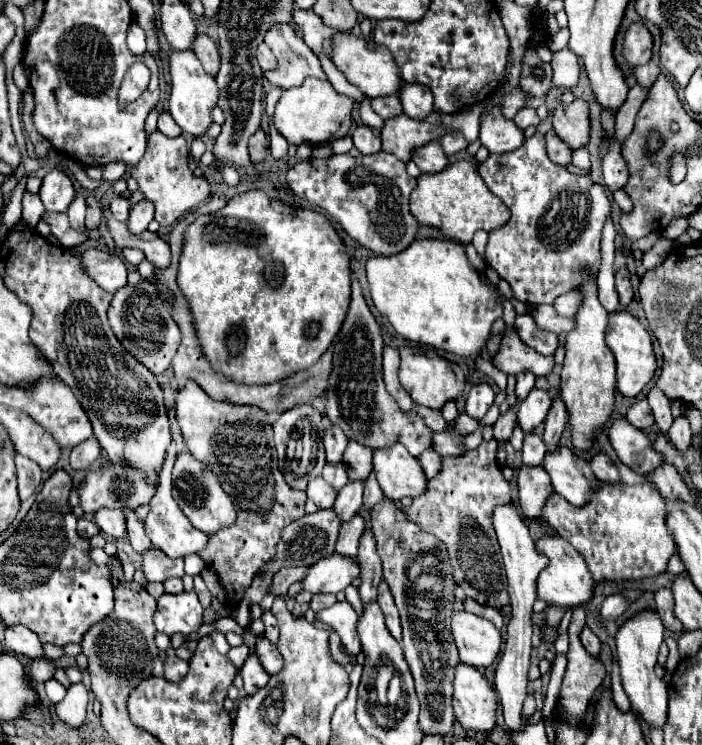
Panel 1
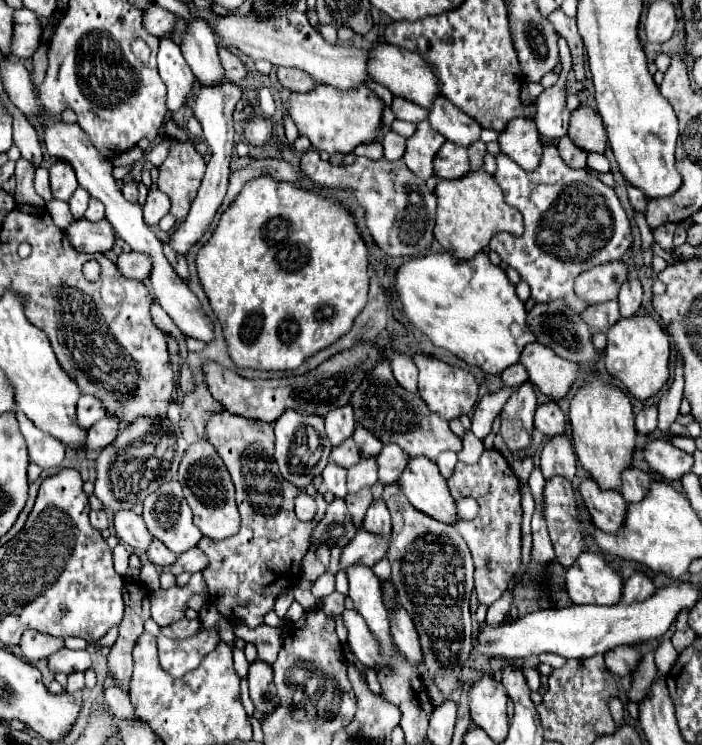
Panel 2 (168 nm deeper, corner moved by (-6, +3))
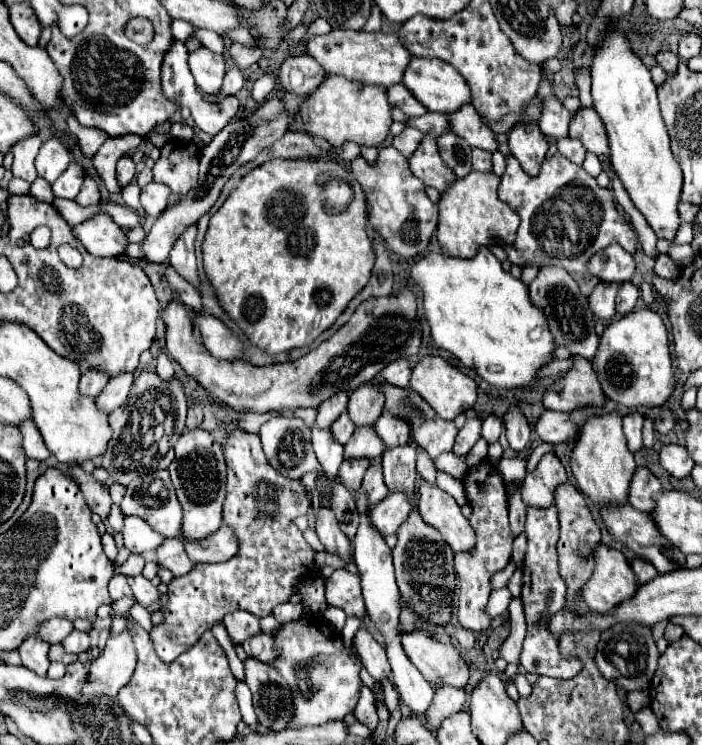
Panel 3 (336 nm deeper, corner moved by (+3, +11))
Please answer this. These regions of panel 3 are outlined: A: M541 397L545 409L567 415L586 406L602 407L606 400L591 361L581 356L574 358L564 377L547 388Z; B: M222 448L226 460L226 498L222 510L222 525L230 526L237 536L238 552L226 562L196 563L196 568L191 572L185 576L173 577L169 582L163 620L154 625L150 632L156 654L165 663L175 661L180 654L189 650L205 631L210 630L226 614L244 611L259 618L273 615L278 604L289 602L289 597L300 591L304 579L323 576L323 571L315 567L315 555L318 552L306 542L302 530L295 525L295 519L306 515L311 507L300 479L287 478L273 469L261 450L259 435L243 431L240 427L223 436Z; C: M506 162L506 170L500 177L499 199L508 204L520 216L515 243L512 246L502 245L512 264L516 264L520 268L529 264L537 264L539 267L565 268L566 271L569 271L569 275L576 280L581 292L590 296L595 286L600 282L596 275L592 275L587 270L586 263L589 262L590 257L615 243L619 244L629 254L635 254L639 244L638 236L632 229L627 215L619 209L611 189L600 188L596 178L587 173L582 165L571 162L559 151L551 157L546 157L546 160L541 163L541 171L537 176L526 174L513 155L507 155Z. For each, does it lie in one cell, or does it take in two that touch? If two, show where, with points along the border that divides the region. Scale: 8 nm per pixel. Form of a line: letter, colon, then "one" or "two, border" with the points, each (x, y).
A: one
B: one
C: one

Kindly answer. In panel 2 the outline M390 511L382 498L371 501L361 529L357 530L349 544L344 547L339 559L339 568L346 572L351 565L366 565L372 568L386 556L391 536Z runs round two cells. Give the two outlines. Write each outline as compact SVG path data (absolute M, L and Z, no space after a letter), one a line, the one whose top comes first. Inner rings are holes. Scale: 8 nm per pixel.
M381 497L371 501L361 529L369 533L374 533L374 536L379 536L382 539L390 539L392 530L390 511L388 511L388 507Z
M363 529L357 531L349 544L342 550L339 559L339 568L342 572L346 572L351 565L358 564L372 568L386 556L389 543L387 539L374 536L374 533L366 532Z

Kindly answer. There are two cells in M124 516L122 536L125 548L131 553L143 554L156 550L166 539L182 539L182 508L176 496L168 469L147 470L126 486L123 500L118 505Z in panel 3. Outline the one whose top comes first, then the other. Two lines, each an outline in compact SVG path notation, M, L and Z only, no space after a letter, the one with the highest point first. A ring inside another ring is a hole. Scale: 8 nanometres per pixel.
M168 469L147 470L126 486L123 500L118 505L122 516L137 516L145 520L153 531L159 532L165 539L182 539L181 520L182 508L176 496Z
M137 516L124 517L122 534L125 548L139 555L156 550L166 542L165 536L153 531L145 520Z

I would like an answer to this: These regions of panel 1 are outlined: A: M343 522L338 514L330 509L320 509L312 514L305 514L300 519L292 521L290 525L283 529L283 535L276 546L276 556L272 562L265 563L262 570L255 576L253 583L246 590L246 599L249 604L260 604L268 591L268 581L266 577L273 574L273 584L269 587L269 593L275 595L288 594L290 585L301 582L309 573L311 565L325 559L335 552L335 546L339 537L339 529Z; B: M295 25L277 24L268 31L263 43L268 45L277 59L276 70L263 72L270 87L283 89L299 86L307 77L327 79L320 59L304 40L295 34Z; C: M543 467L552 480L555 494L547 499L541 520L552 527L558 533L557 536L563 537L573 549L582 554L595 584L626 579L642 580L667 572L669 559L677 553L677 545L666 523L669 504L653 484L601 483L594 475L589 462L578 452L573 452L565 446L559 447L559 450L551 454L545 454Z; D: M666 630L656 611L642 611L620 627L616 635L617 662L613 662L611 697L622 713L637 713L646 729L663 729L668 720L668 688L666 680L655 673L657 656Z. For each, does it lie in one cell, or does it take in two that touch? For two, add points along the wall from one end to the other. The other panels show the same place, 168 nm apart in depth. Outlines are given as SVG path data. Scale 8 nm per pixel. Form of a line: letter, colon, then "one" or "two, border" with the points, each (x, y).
A: two, border (309, 567), (307, 565), (288, 566), (280, 568), (273, 574)
B: one
C: two, border (601, 483), (591, 494), (590, 499), (584, 506), (574, 506), (557, 492), (555, 493)
D: two, border (617, 662), (621, 685), (629, 700), (631, 709)

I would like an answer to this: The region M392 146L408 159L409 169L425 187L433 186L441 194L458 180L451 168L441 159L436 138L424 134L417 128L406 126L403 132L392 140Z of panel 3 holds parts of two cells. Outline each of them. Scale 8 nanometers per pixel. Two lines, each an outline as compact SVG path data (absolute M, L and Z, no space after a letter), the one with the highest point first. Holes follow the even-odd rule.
M406 126L403 132L392 140L392 146L395 147L398 152L408 159L415 153L418 145L424 140L424 133L417 128Z
M424 134L424 140L418 145L415 153L408 157L409 169L425 187L433 186L441 194L450 188L451 183L458 180L451 168L441 159L436 138Z

